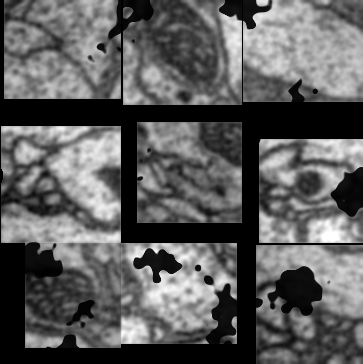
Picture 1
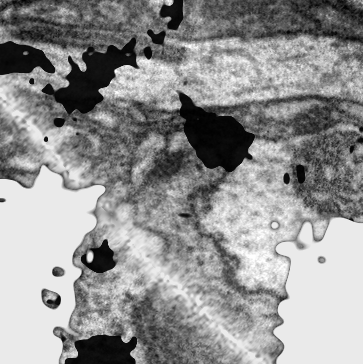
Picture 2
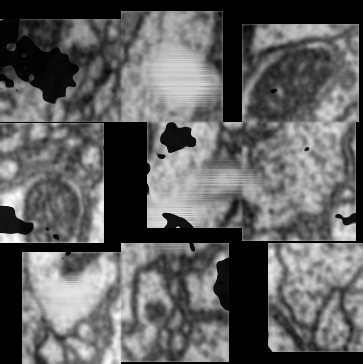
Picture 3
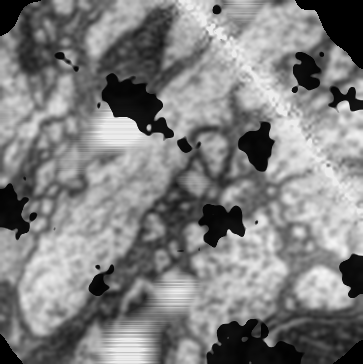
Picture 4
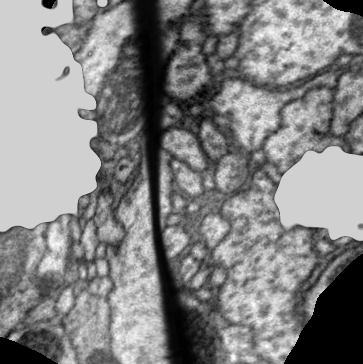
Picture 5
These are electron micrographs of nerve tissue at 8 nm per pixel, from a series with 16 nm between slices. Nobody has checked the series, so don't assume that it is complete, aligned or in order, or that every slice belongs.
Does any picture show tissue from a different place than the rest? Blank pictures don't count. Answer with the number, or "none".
2

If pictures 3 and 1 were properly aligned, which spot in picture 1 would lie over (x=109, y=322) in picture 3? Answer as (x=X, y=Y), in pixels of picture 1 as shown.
(x=52, y=211)

